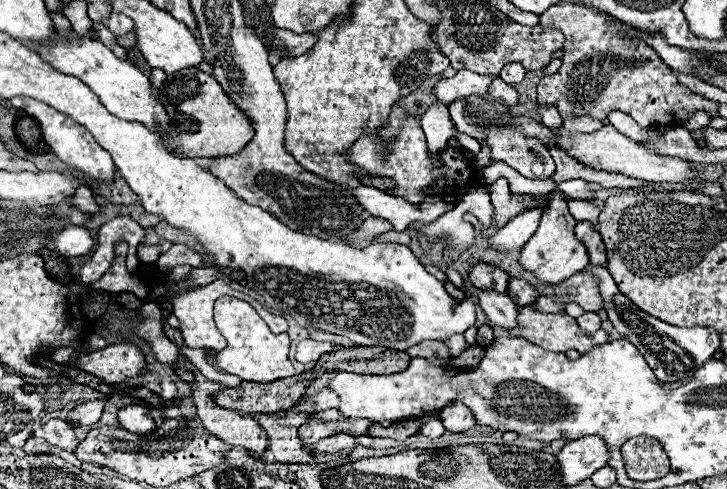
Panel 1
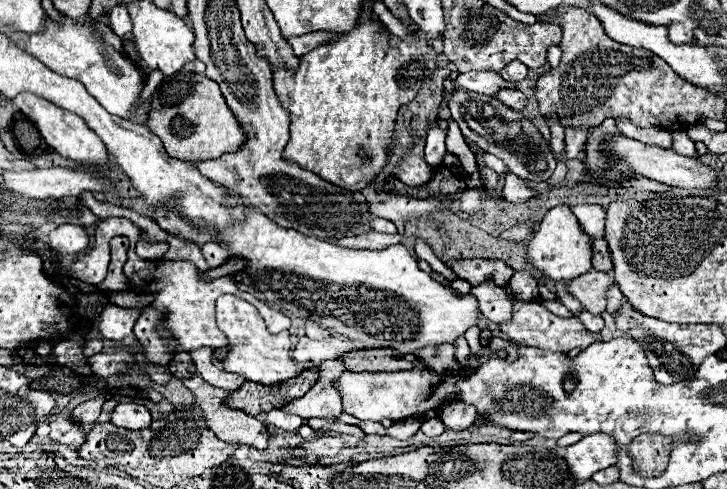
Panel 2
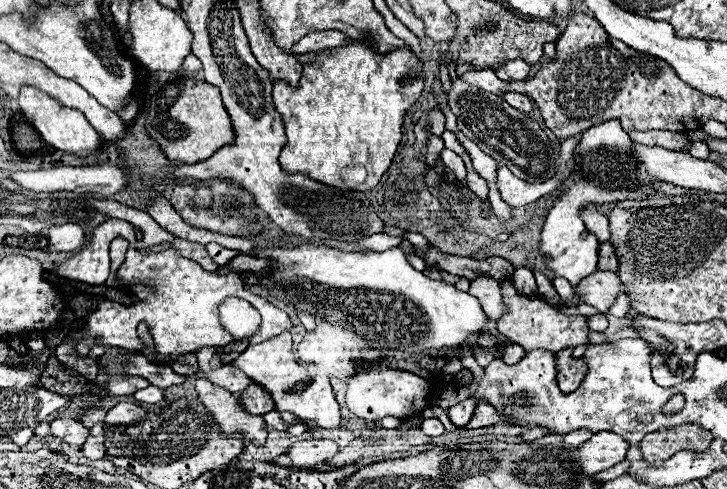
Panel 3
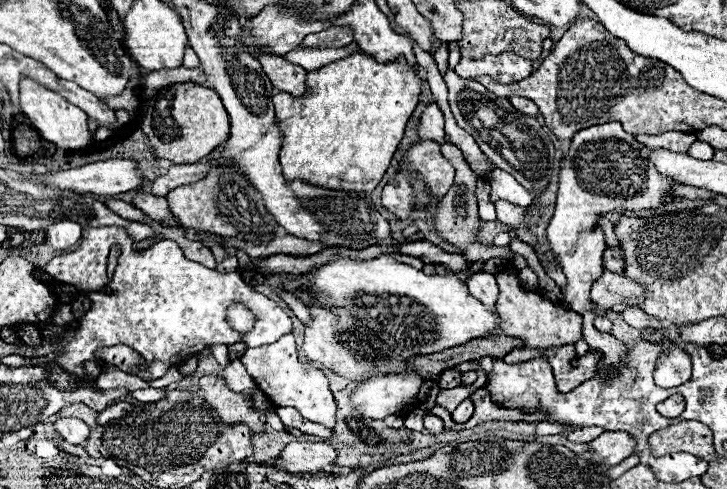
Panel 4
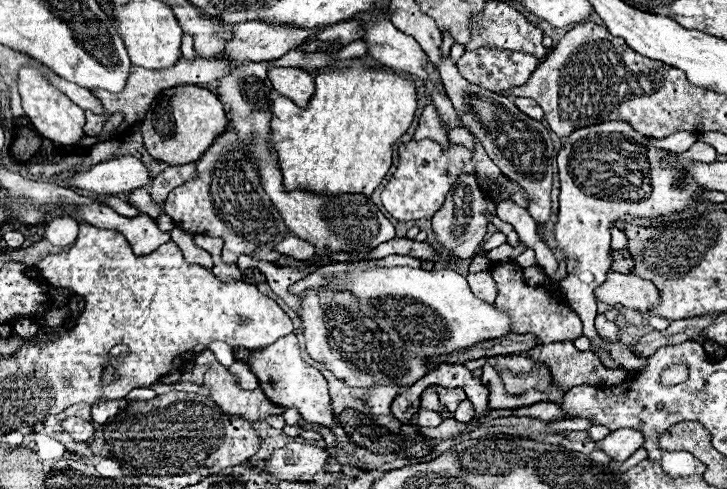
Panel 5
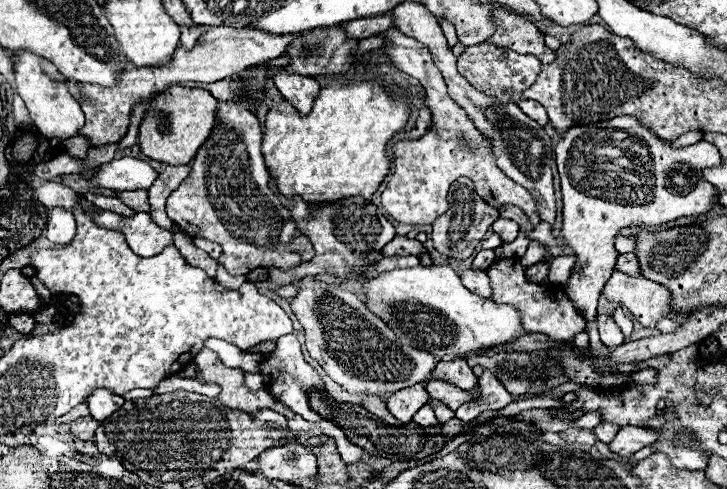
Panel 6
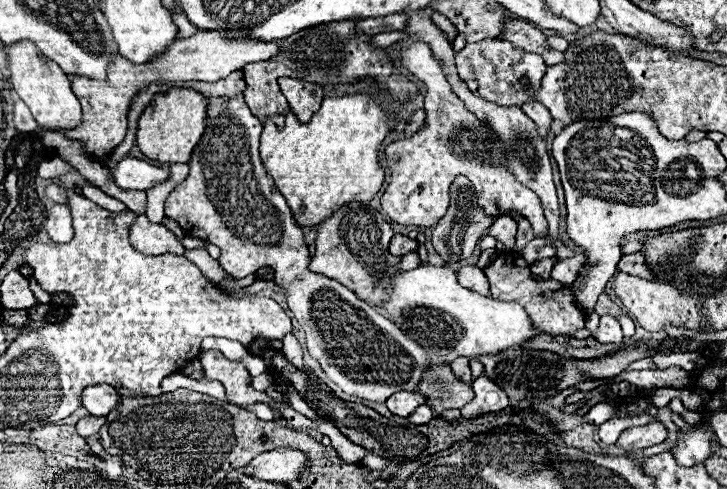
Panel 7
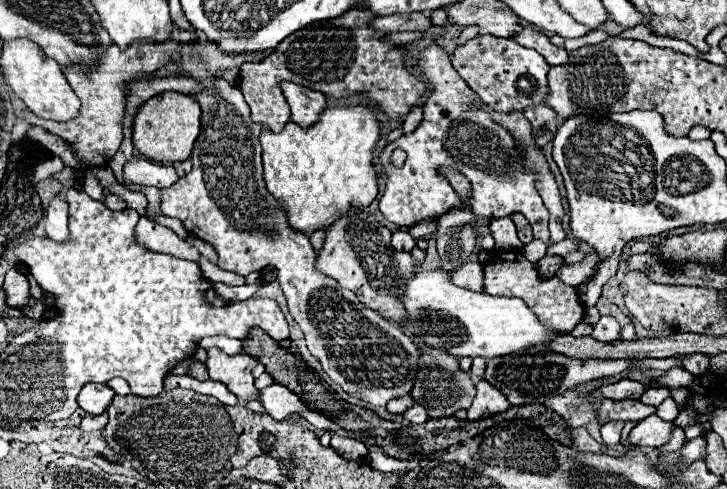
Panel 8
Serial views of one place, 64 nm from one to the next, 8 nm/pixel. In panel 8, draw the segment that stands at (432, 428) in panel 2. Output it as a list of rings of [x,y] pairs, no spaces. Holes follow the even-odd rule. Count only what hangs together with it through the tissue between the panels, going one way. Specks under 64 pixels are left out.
[[[416,404],[416,406],[412,406],[406,414],[402,414],[408,422],[412,422],[412,424],[424,424],[426,420],[428,420],[428,410],[424,408],[424,406],[420,406],[420,404]]]

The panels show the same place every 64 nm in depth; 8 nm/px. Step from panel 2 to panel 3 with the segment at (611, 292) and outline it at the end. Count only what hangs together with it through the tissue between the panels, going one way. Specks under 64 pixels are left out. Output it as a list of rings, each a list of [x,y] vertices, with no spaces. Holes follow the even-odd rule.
[[[618,294],[616,300],[614,300],[614,304],[610,306],[608,312],[610,312],[612,316],[616,316],[616,318],[624,318],[626,312],[628,312],[628,308],[630,308],[630,300],[628,300],[628,296],[626,296],[626,294]]]

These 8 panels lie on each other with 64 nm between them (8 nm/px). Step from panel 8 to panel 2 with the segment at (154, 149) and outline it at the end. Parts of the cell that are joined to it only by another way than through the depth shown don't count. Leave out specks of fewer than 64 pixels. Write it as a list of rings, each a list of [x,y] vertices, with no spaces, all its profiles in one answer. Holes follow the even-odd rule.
[[[186,70],[166,76],[162,86],[156,88],[156,92],[152,94],[148,128],[156,136],[160,136],[170,156],[192,162],[218,158],[224,152],[236,152],[236,148],[246,142],[246,132],[242,130],[236,116],[230,112],[220,86],[214,80],[208,80],[204,74]]]

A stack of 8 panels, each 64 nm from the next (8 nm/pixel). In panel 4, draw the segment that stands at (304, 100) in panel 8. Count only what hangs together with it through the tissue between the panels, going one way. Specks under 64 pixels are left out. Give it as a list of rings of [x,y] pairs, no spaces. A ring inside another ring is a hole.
[[[258,52],[258,60],[264,68],[264,72],[268,74],[268,78],[272,80],[274,88],[282,90],[282,92],[292,92],[294,96],[302,96],[306,90],[304,84],[304,68],[300,68],[298,64],[286,62],[284,56],[276,56],[270,52]]]

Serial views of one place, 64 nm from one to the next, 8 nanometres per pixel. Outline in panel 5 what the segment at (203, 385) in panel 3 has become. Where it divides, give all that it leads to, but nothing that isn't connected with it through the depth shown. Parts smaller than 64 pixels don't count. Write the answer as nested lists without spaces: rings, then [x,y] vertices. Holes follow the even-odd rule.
[[[206,349],[196,354],[196,364],[212,364],[210,370],[204,374],[204,386],[210,388],[210,398],[220,406],[220,410],[228,416],[240,416],[252,424],[260,422],[264,416],[270,414],[282,414],[284,408],[278,404],[272,404],[260,388],[256,390],[242,390],[236,386],[236,378],[218,364],[214,354]]]

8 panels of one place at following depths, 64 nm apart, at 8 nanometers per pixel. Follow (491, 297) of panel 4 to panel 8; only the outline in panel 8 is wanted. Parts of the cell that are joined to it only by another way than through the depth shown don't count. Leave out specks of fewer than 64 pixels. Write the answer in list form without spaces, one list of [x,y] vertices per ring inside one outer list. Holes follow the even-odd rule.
[[[468,262],[460,266],[456,272],[452,272],[452,282],[460,288],[468,288],[474,292],[484,292],[484,272],[482,264]]]

